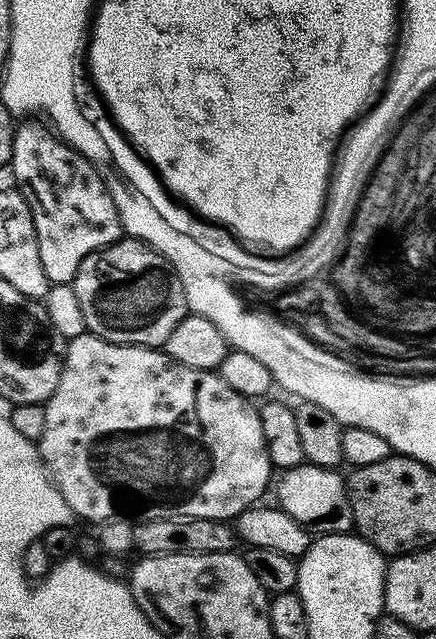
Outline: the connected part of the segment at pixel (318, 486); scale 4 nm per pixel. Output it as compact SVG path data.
M303 463L293 468L285 468L279 473L274 484L275 503L294 522L313 534L351 533L354 525L348 501L348 485L343 475L334 468L323 468L317 464Z

